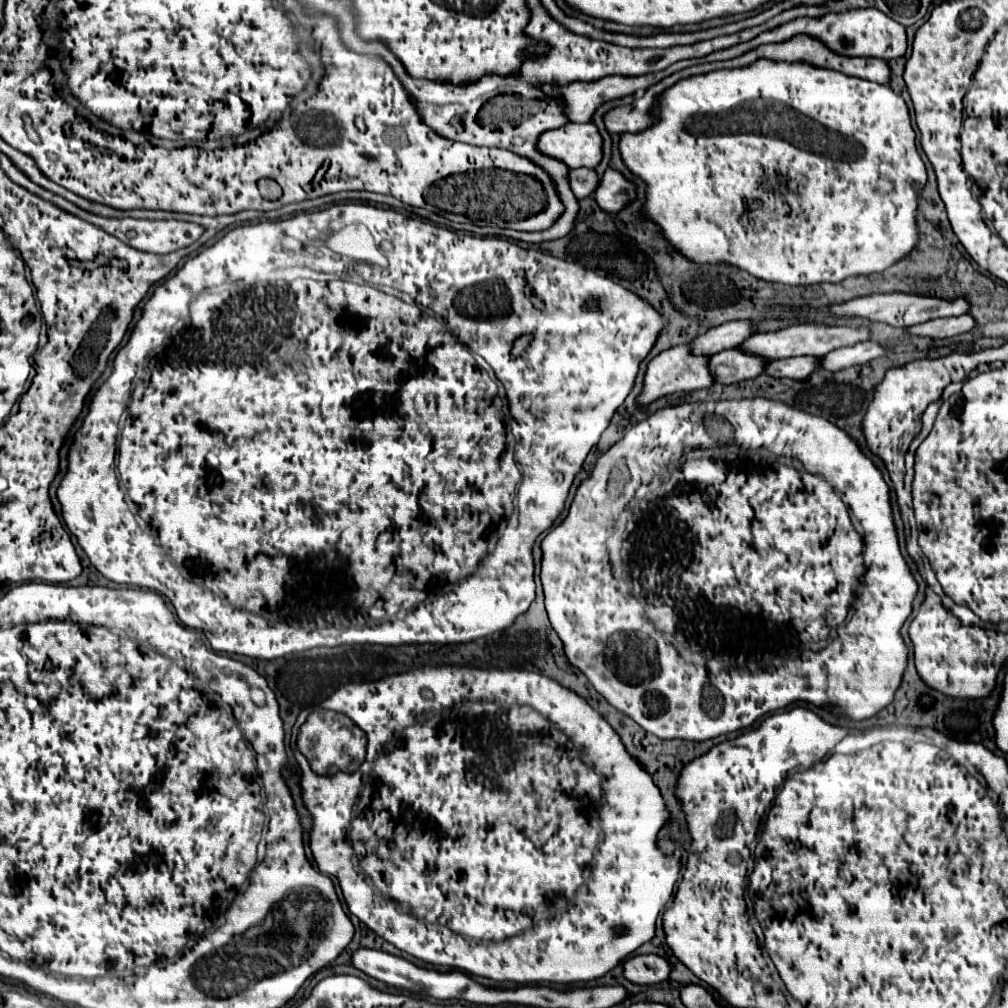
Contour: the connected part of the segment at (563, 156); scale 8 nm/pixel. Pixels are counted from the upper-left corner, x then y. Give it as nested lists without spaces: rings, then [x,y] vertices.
[[[569,123],[561,129],[541,133],[537,149],[553,159],[563,161],[569,169],[593,169],[601,161],[601,135],[593,123]]]

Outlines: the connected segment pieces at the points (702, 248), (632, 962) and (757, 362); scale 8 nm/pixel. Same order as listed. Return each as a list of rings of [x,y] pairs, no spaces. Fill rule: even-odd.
[[[757,59],[749,67],[721,69],[721,71],[693,75],[677,81],[673,87],[665,89],[665,93],[655,97],[651,115],[659,117],[659,121],[655,123],[659,129],[655,131],[655,139],[653,139],[653,127],[641,133],[621,135],[619,139],[621,159],[629,167],[629,171],[639,179],[643,179],[645,183],[645,203],[639,211],[641,217],[647,221],[655,221],[665,241],[693,263],[711,263],[711,265],[731,263],[733,267],[739,267],[741,271],[747,271],[763,281],[805,287],[817,283],[841,283],[849,277],[861,277],[861,275],[869,277],[875,273],[883,273],[885,269],[893,267],[899,259],[909,257],[909,253],[919,243],[919,229],[915,223],[915,215],[917,215],[917,197],[927,183],[927,169],[915,147],[915,131],[911,127],[907,105],[889,85],[865,81],[859,77],[849,77],[839,71],[813,67],[801,61],[787,63],[787,61]],[[769,185],[773,185],[777,193],[771,193]],[[745,207],[749,207],[749,213],[741,217]]]
[[[637,955],[623,963],[623,977],[635,985],[655,985],[669,977],[669,963],[659,955]]]
[[[727,349],[709,359],[709,369],[713,373],[715,383],[735,385],[761,375],[765,363],[767,361],[761,357],[741,353],[739,349]]]

